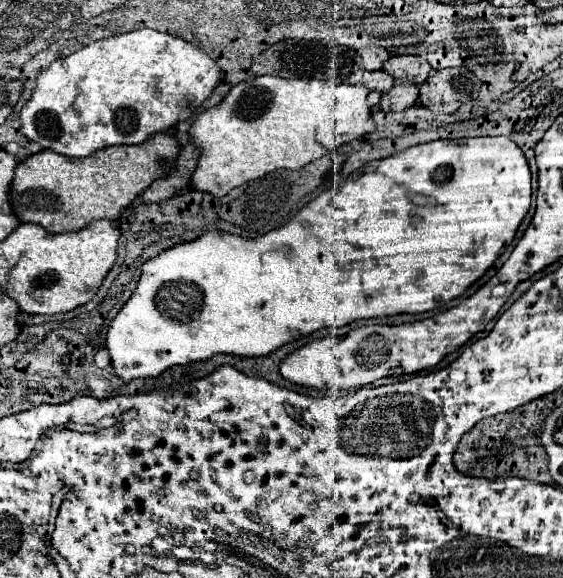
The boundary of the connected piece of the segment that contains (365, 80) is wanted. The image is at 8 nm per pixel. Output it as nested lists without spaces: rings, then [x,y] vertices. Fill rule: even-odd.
[[[363,71],[361,83],[363,83],[369,91],[381,91],[381,93],[383,93],[383,91],[387,91],[387,89],[393,87],[395,79],[393,79],[389,73],[385,73],[385,71]]]

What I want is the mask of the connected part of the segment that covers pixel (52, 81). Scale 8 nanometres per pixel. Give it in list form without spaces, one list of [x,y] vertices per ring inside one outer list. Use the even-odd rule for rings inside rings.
[[[155,29],[113,35],[89,43],[63,61],[57,59],[41,71],[33,97],[21,111],[21,129],[29,141],[67,157],[87,157],[111,145],[139,145],[149,137],[189,119],[193,111],[211,97],[219,79],[221,69],[217,63],[199,47],[179,37]]]

